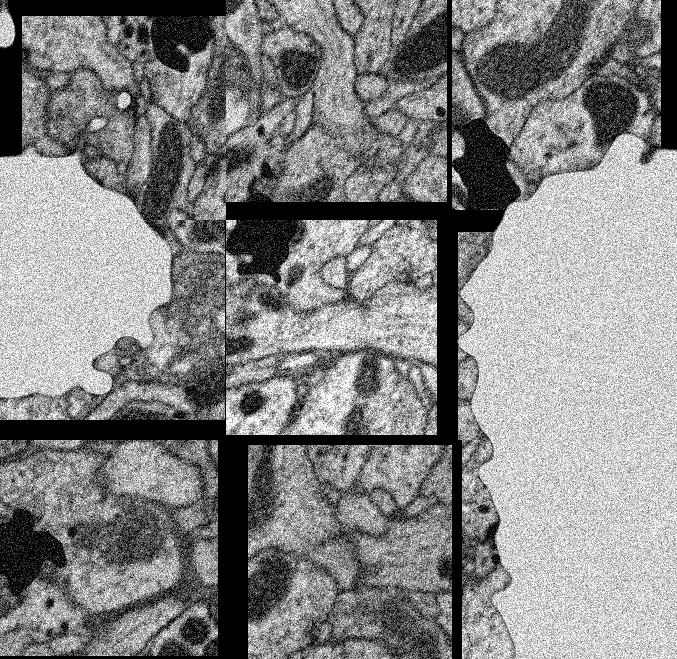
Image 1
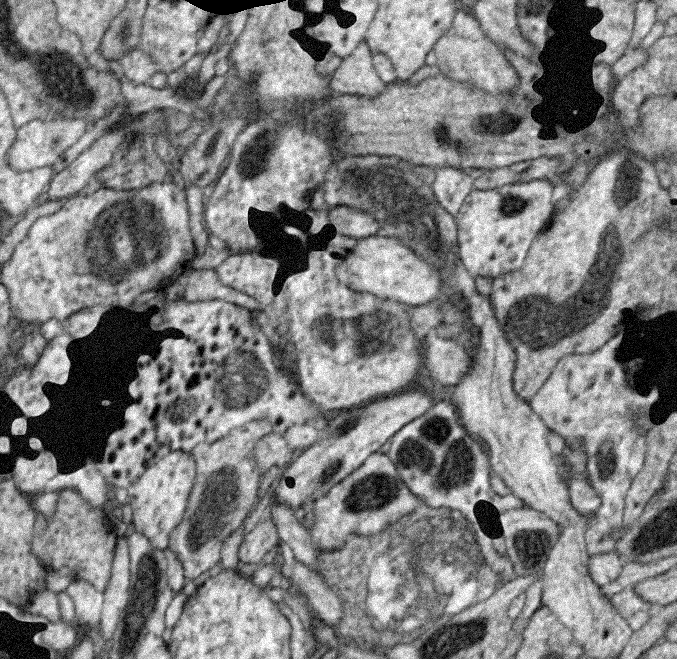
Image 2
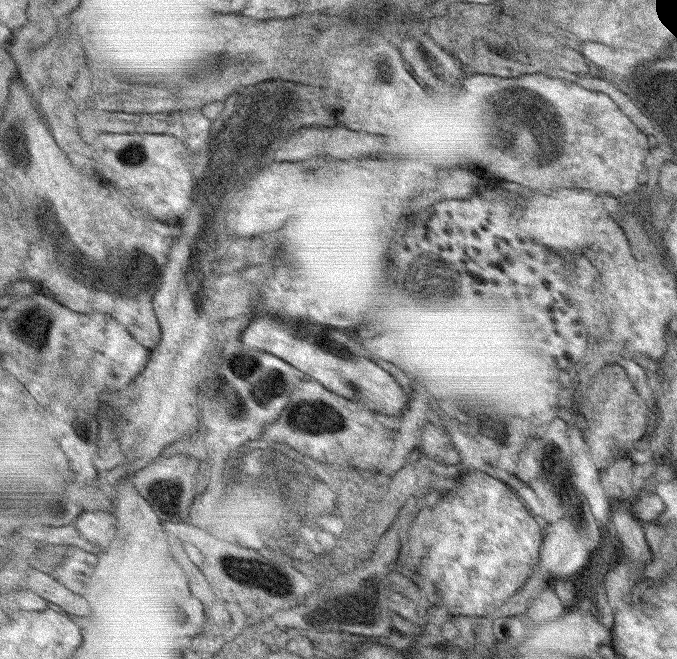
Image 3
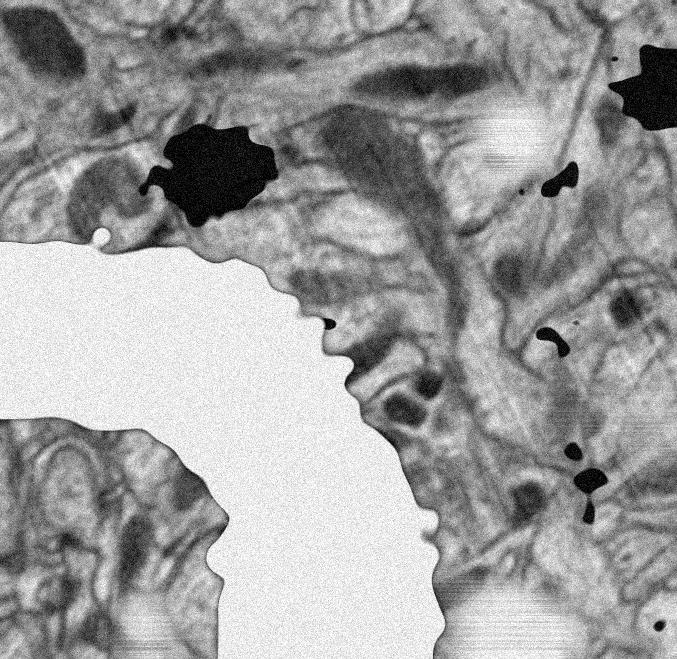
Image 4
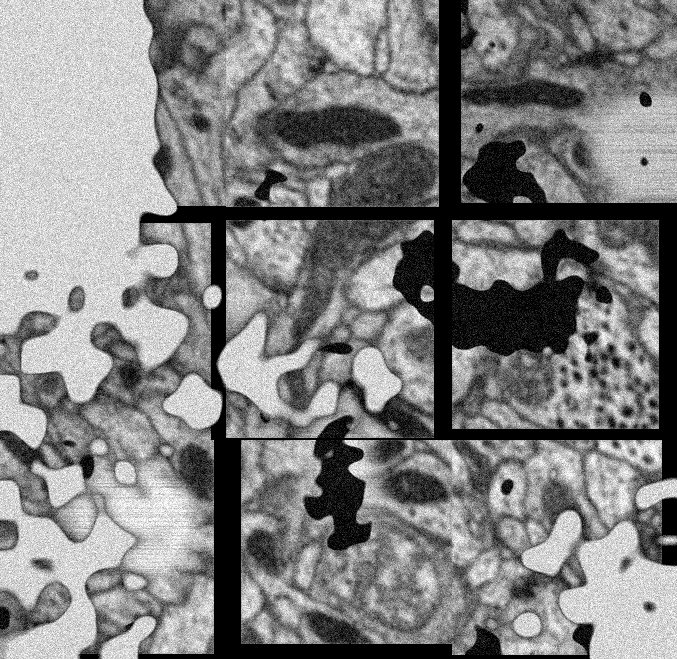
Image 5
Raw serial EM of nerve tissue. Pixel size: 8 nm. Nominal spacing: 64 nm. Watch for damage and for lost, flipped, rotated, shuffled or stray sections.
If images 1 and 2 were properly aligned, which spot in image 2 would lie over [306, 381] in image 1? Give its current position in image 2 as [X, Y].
[569, 186]

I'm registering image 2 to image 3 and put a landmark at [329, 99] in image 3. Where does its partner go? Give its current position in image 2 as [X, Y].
[307, 183]

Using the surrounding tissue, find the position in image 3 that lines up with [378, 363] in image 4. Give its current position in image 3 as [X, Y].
[289, 337]

